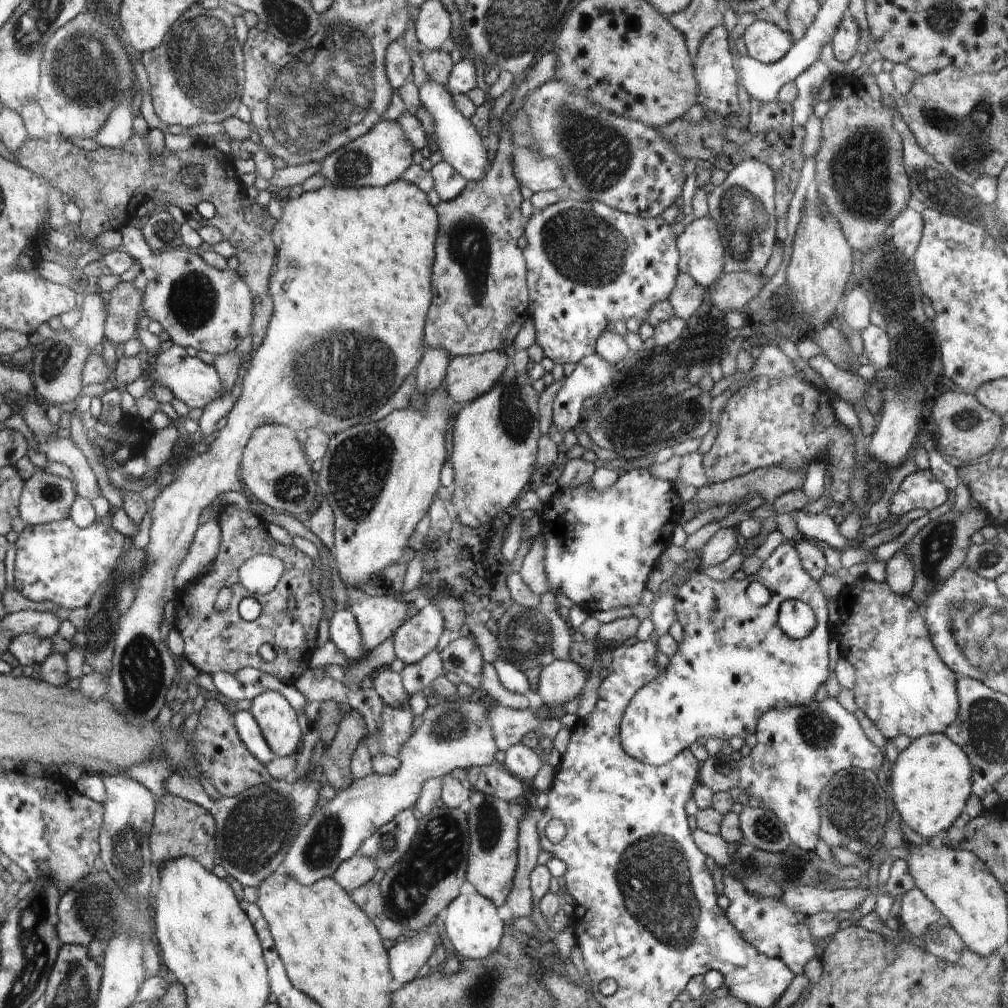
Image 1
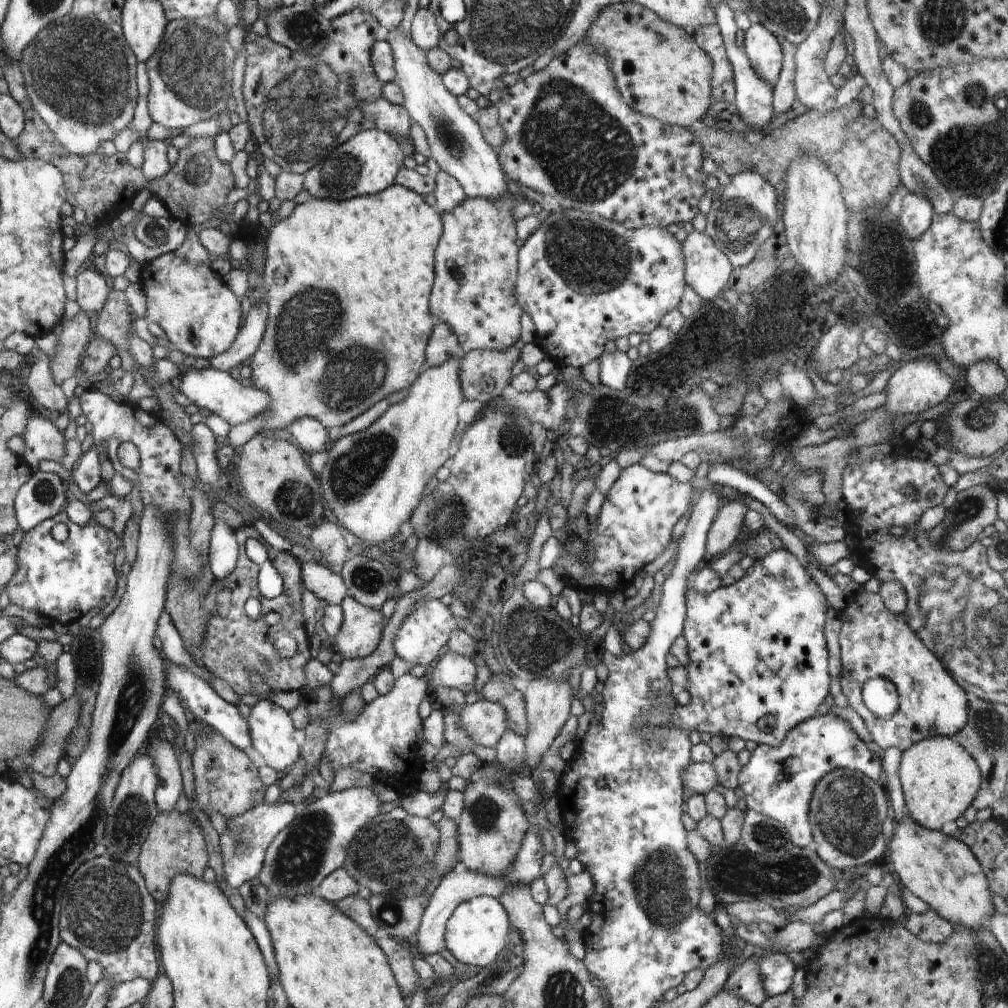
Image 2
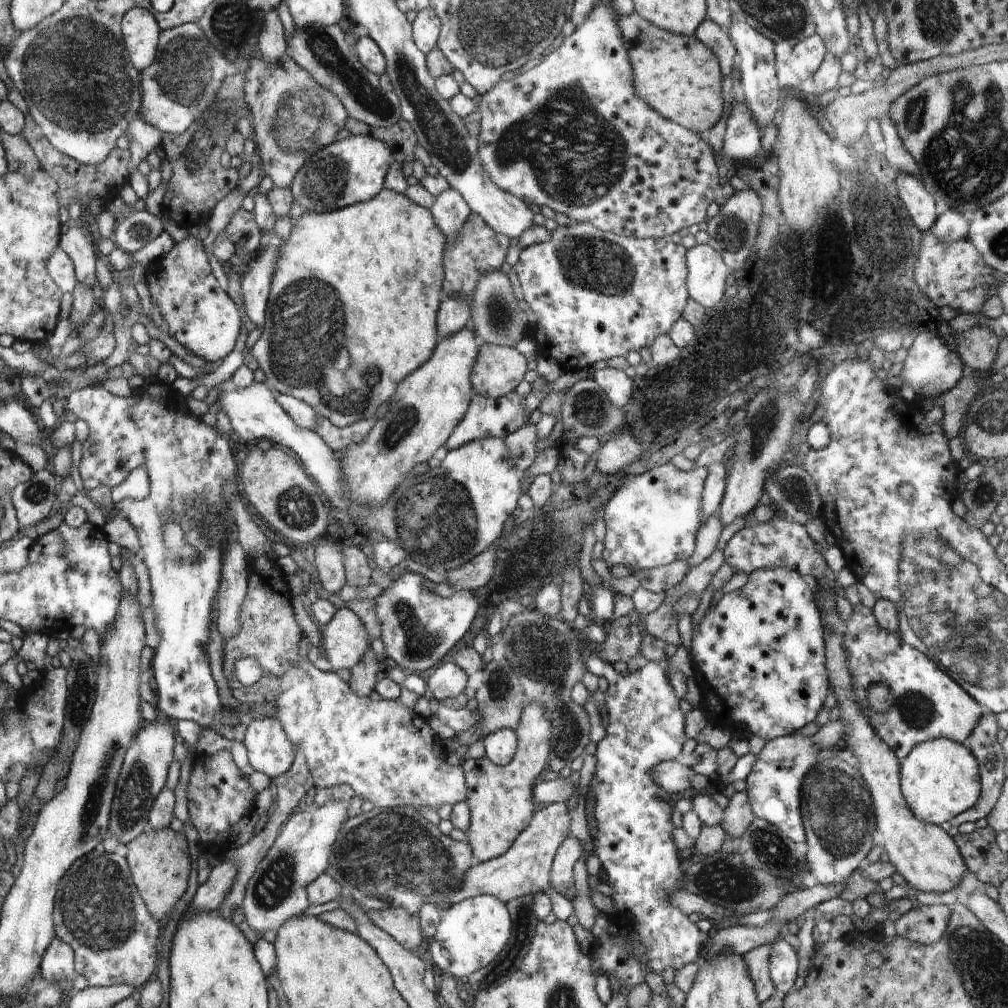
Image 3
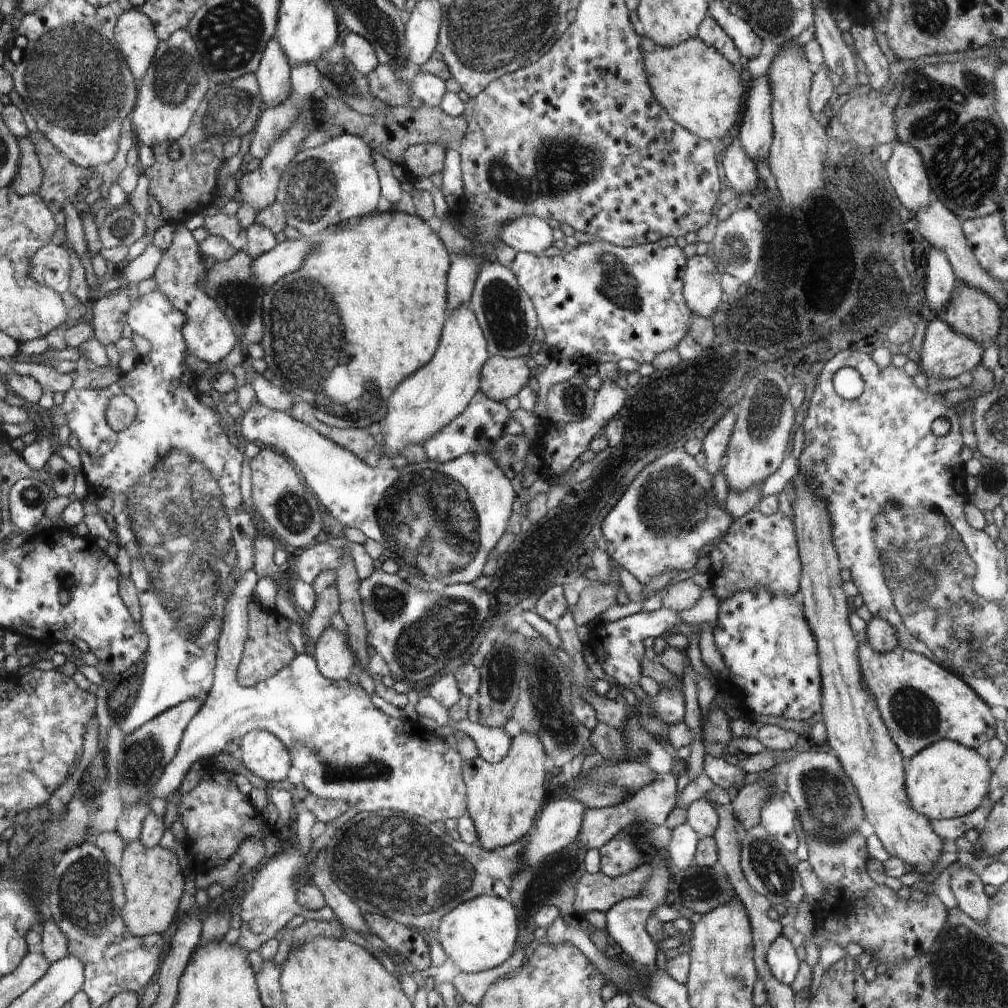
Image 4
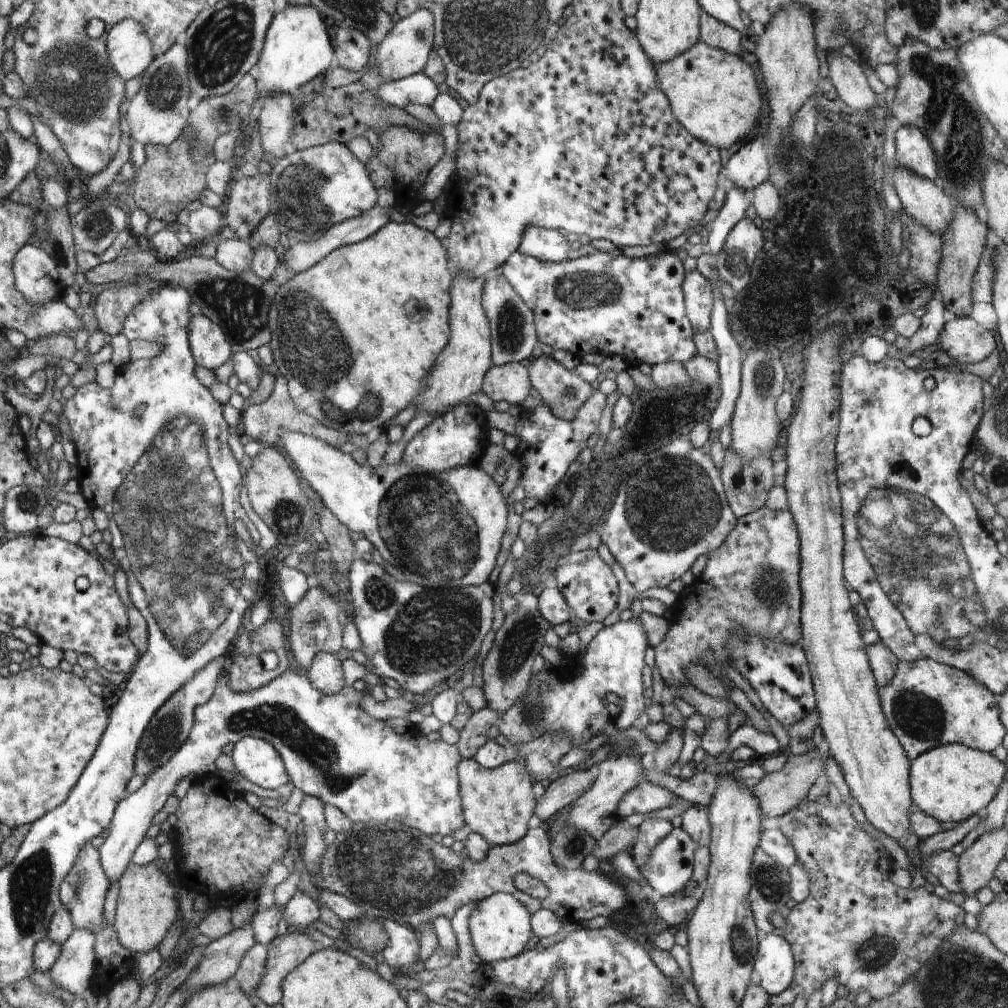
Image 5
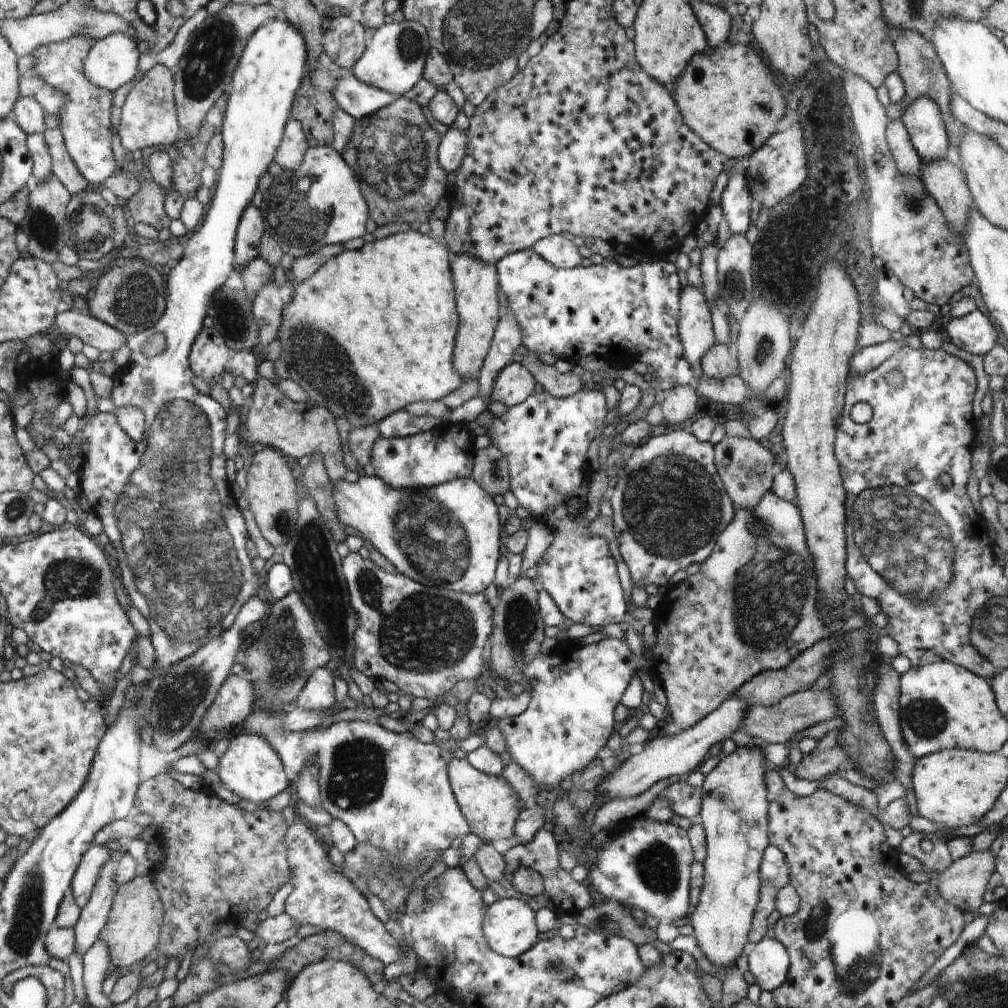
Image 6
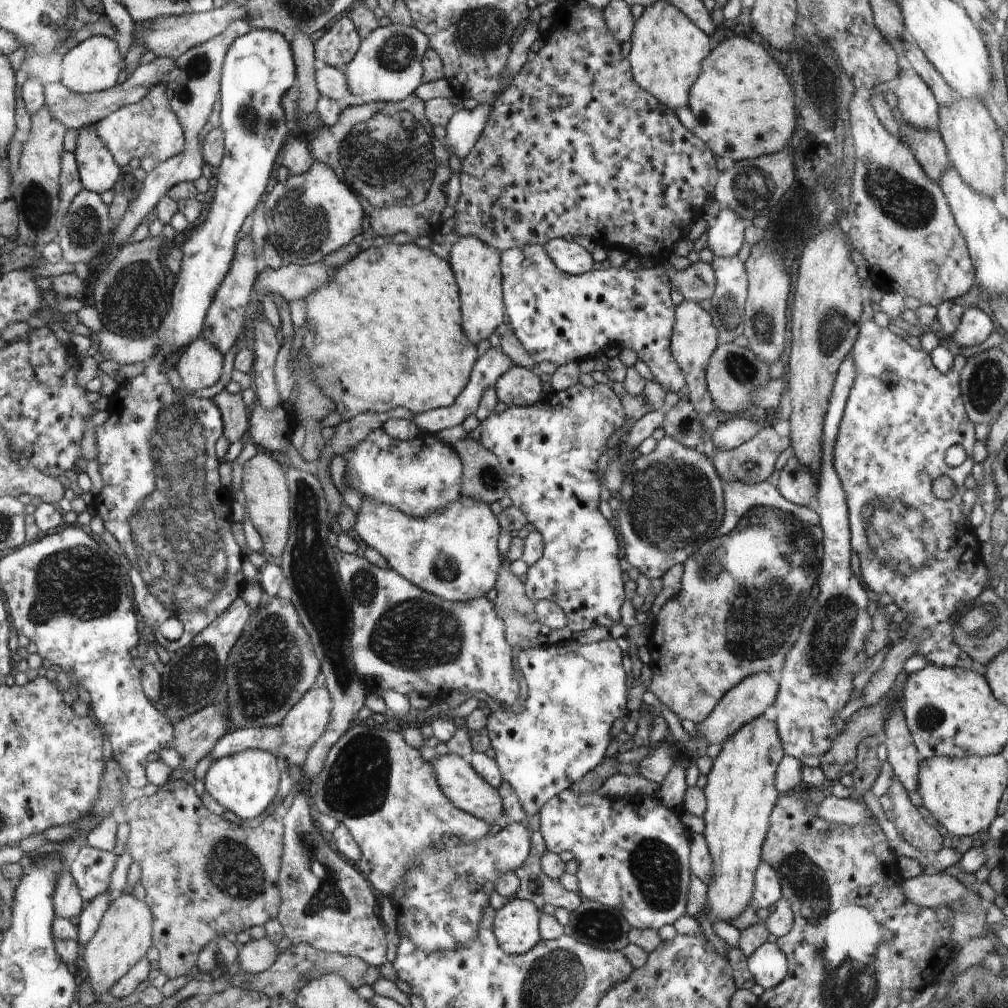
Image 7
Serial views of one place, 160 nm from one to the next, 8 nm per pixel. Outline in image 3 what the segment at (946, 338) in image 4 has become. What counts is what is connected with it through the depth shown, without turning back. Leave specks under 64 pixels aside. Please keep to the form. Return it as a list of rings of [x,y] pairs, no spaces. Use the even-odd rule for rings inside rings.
[[[922,331],[915,336],[913,344],[908,349],[900,377],[903,385],[908,385],[914,390],[916,398],[934,398],[934,395],[941,395],[954,388],[962,378],[964,368],[964,362],[959,355],[951,352],[936,333]]]

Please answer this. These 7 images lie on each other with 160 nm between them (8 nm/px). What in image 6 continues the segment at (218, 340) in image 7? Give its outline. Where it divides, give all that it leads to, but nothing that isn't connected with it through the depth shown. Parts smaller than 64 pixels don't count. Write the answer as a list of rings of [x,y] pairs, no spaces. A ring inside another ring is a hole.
[[[255,205],[246,208],[237,226],[236,259],[239,267],[245,267],[250,259],[259,255],[260,238],[265,234],[260,209]]]

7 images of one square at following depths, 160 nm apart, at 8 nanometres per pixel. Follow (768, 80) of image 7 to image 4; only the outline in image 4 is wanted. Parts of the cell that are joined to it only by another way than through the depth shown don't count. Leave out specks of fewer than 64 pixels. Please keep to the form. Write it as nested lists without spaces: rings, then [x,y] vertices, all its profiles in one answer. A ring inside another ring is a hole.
[[[640,34],[640,37],[644,41],[642,50],[644,67],[656,100],[664,106],[675,122],[682,125],[682,128],[689,129],[691,133],[707,141],[718,143],[732,128],[734,122],[738,122],[738,118],[740,118],[744,109],[744,91],[741,78],[736,76],[733,64],[697,36],[672,47],[656,44],[652,39],[642,34]]]

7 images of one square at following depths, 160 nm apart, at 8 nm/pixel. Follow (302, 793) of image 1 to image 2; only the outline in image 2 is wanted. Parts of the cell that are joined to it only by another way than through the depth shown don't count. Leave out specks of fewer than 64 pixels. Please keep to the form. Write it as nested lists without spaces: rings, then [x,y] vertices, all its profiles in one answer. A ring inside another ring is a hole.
[[[266,802],[254,805],[244,814],[227,818],[226,832],[220,835],[220,848],[223,858],[225,878],[221,884],[223,887],[238,888],[247,880],[256,878],[264,867],[265,856],[273,840],[297,818],[296,809],[292,802]]]

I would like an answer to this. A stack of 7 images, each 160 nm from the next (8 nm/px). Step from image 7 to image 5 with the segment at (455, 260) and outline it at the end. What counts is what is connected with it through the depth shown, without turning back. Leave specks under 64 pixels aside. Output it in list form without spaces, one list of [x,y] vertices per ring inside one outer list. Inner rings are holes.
[[[467,274],[454,276],[454,340],[449,340],[450,348],[442,351],[442,364],[438,364],[438,372],[426,380],[422,396],[417,396],[417,401],[411,403],[407,411],[409,416],[421,413],[442,415],[444,410],[480,392],[484,386],[484,378],[494,365],[491,326],[482,304],[485,280]]]

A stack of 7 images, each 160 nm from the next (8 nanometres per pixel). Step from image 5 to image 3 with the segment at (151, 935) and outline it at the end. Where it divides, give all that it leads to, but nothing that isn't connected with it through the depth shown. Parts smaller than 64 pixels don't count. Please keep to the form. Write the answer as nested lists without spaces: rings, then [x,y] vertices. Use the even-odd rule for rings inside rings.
[[[169,826],[160,830],[151,828],[122,849],[133,875],[133,881],[144,897],[145,905],[158,922],[166,921],[166,912],[186,892],[188,874],[190,874],[190,860],[186,850],[188,850],[188,842],[184,838],[183,831],[174,831]]]

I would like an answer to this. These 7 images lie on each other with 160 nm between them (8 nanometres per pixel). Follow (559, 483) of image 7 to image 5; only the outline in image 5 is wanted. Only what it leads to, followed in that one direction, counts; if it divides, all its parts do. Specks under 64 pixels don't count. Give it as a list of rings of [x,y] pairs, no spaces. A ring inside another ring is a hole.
[[[595,389],[594,394],[569,421],[558,418],[549,405],[544,403],[533,409],[523,409],[516,423],[518,443],[515,455],[521,463],[518,485],[524,487],[526,498],[558,506],[559,501],[553,494],[554,487],[567,473],[568,466],[576,460],[576,456],[587,447],[586,440],[590,440],[592,434],[596,432],[604,406],[606,406],[606,395]],[[586,548],[577,553],[570,553],[567,559],[554,570],[556,573],[556,587],[563,594],[572,610],[572,617],[583,620],[586,624],[603,621],[616,608],[618,598],[618,584],[612,570],[602,562],[598,551]]]

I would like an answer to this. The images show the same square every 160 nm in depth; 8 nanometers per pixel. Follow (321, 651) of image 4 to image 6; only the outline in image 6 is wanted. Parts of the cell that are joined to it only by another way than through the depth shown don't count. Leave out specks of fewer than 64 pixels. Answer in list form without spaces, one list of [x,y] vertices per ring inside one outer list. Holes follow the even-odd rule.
[[[327,668],[314,671],[300,696],[292,705],[307,711],[326,711],[336,703],[334,672]]]

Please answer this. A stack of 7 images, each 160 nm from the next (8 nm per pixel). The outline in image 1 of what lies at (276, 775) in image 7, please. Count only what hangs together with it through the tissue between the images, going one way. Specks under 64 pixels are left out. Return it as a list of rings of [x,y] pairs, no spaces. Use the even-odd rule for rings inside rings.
[[[277,691],[262,692],[252,700],[250,711],[264,734],[266,743],[275,757],[296,754],[300,744],[300,726],[296,712],[286,698]]]

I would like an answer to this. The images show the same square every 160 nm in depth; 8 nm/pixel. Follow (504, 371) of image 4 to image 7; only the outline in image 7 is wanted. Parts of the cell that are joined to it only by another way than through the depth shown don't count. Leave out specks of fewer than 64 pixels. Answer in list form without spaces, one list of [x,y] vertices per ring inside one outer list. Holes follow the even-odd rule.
[[[517,364],[510,367],[494,384],[500,402],[508,406],[528,406],[540,402],[542,384],[534,370]]]

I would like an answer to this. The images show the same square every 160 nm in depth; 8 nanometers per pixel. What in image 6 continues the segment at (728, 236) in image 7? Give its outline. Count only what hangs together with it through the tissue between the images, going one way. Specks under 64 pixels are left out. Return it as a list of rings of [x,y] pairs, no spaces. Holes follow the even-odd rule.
[[[745,170],[734,172],[728,179],[719,204],[722,207],[723,216],[728,220],[732,235],[745,234],[752,225],[749,212],[753,204],[753,194],[747,183]]]

